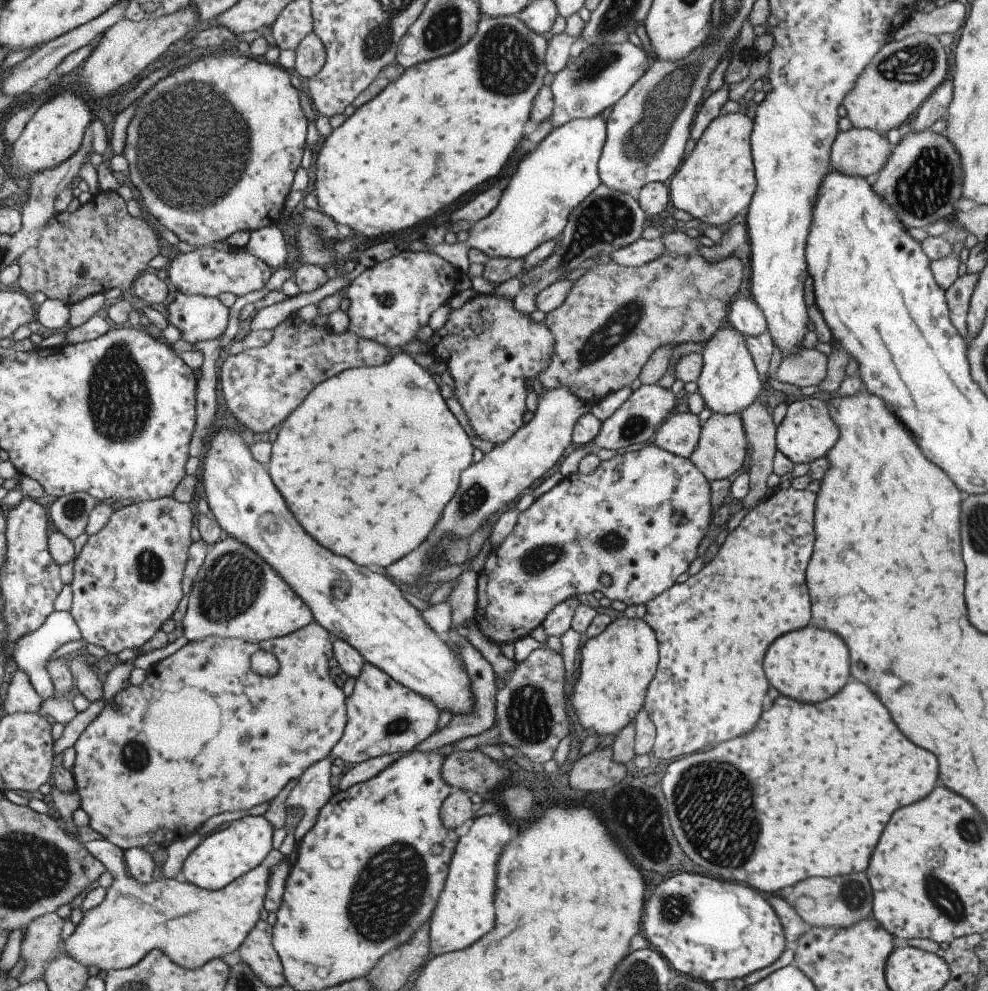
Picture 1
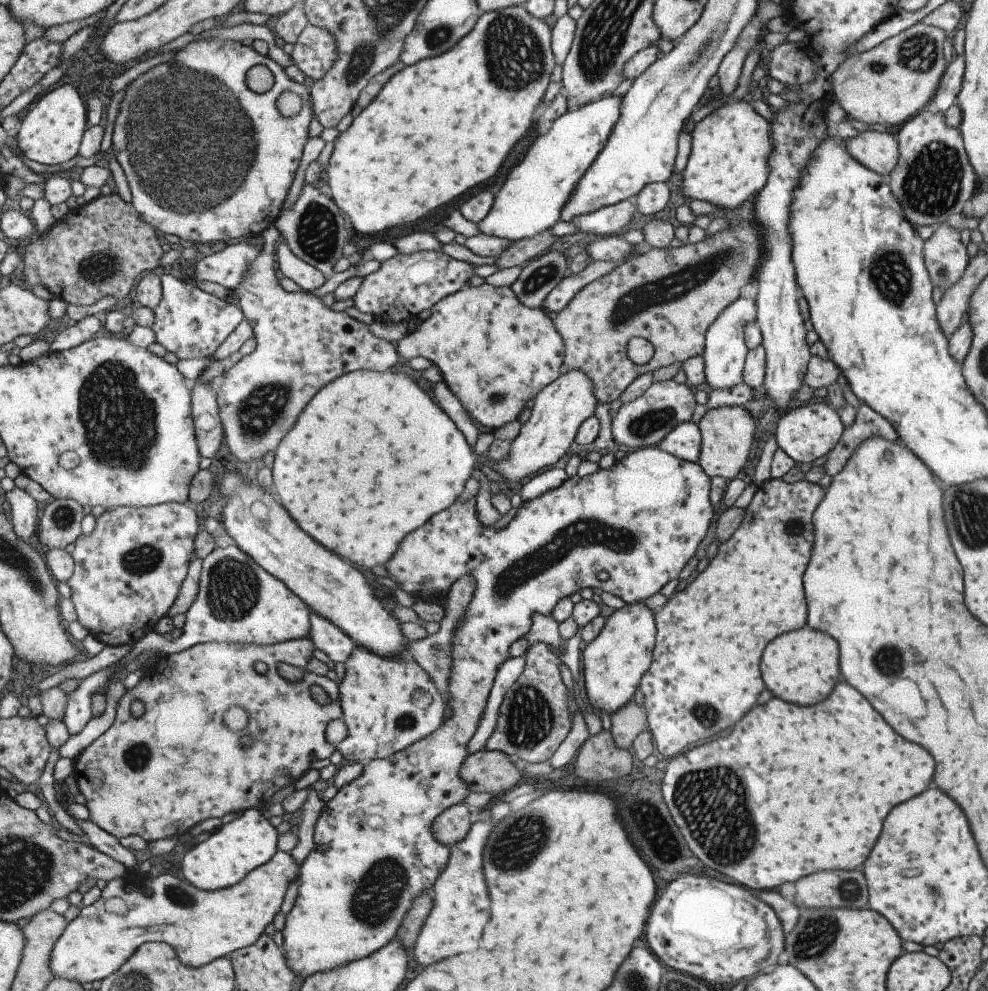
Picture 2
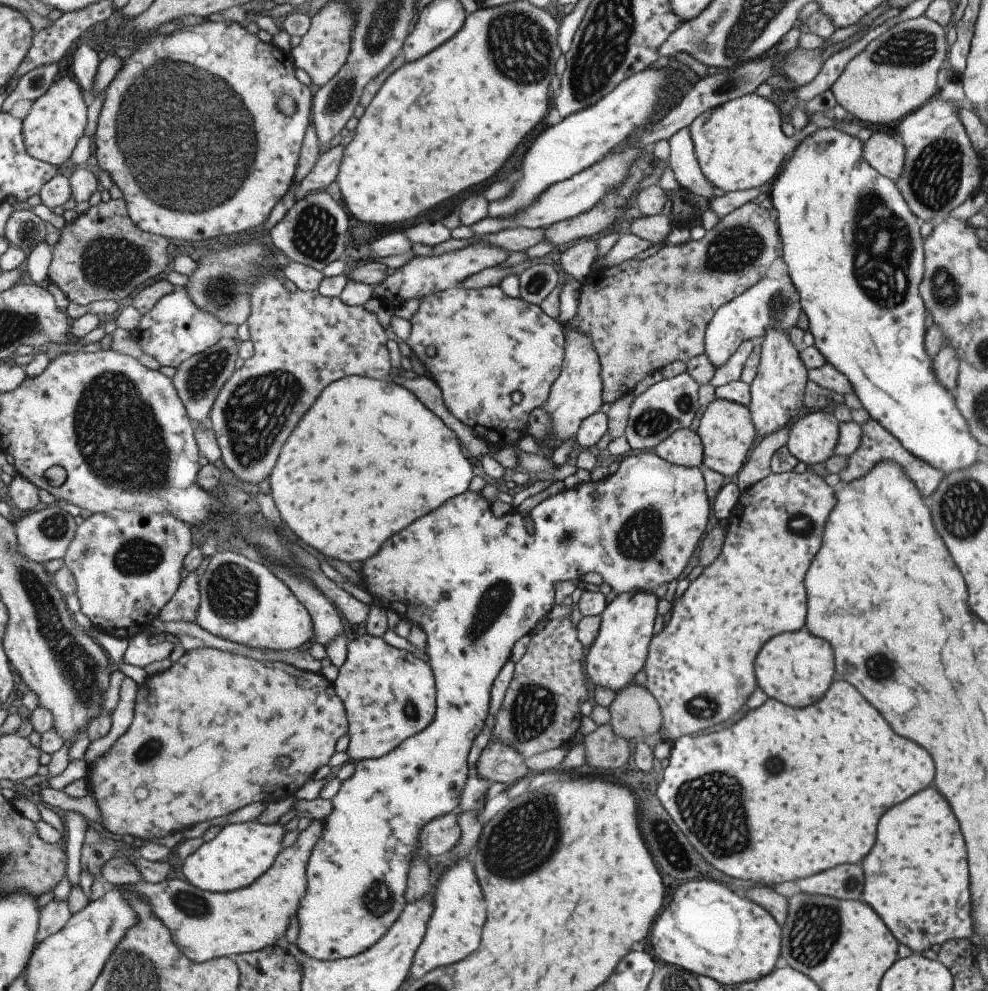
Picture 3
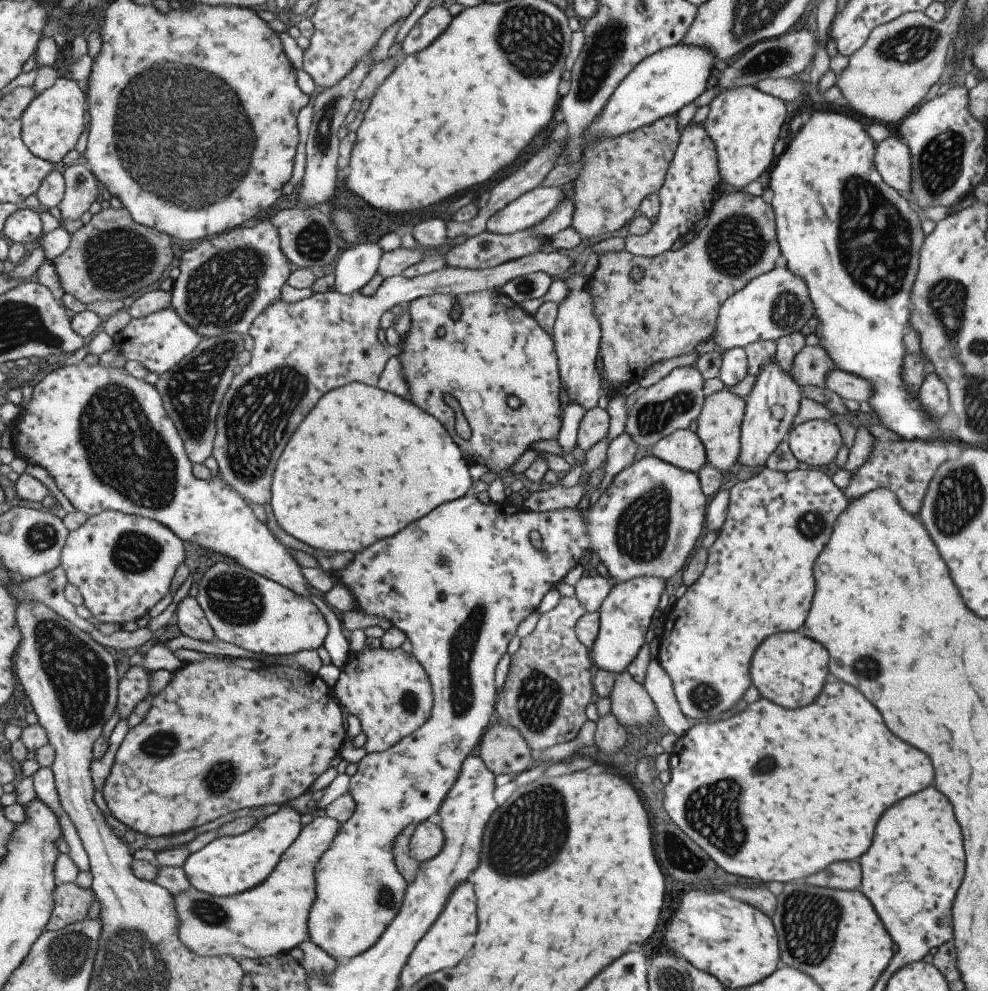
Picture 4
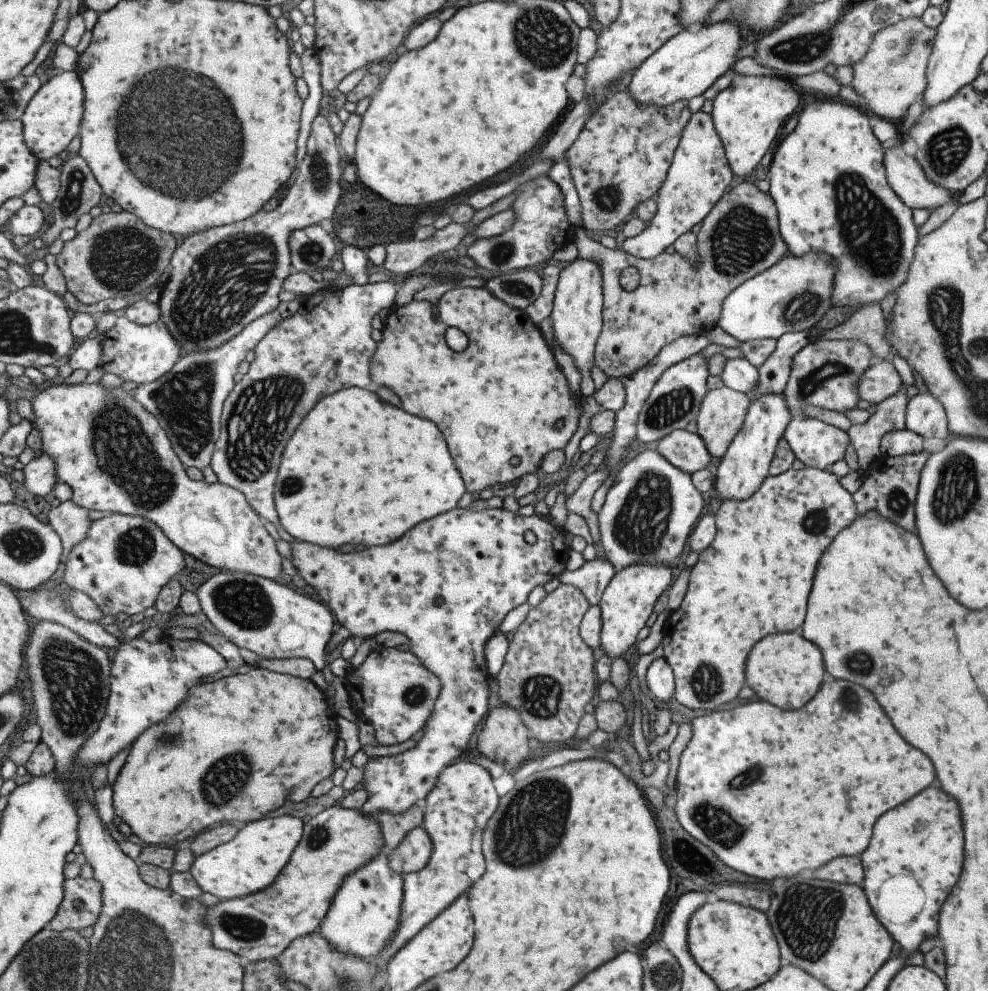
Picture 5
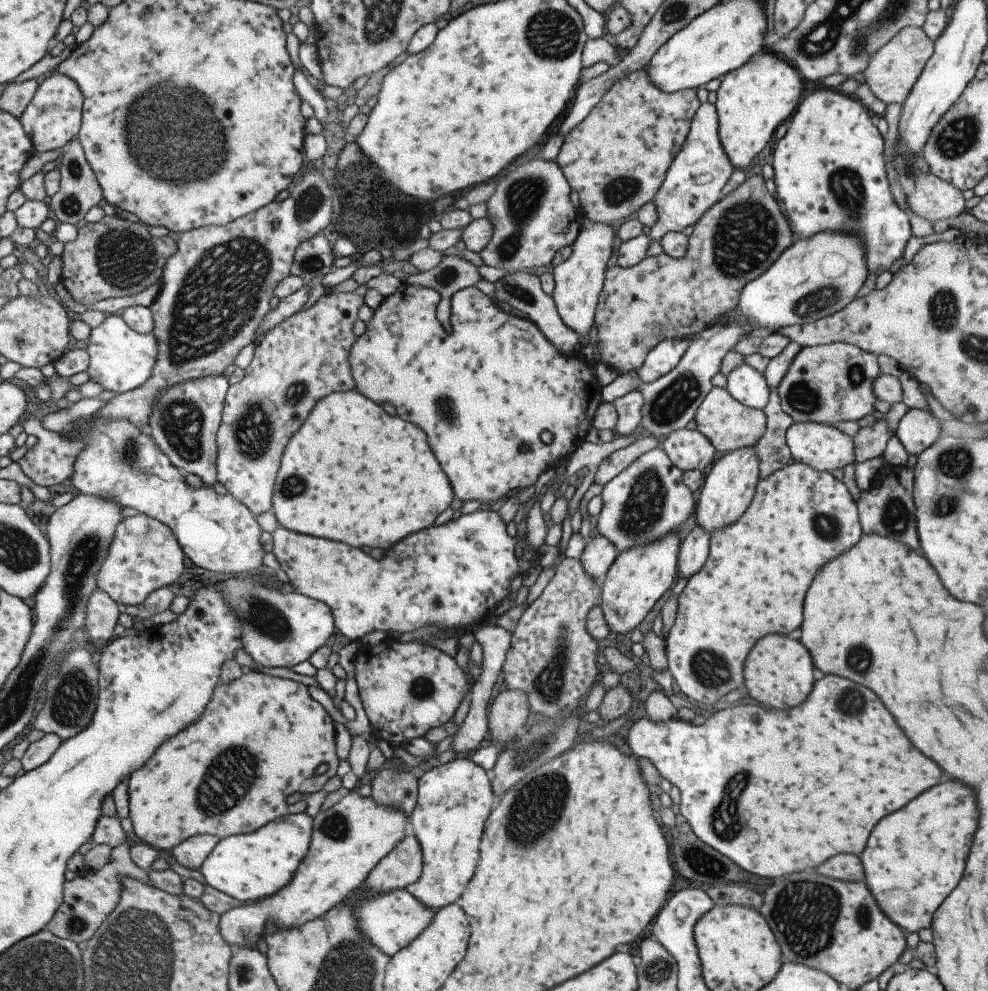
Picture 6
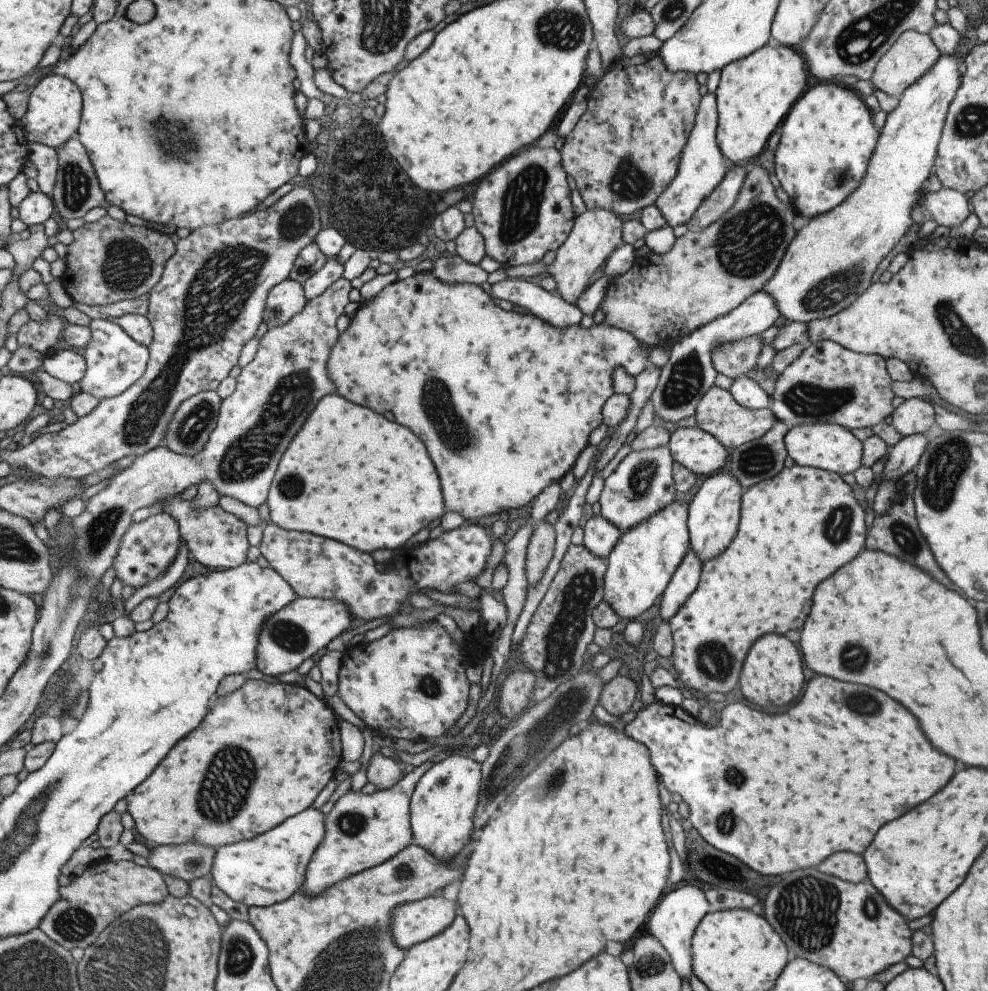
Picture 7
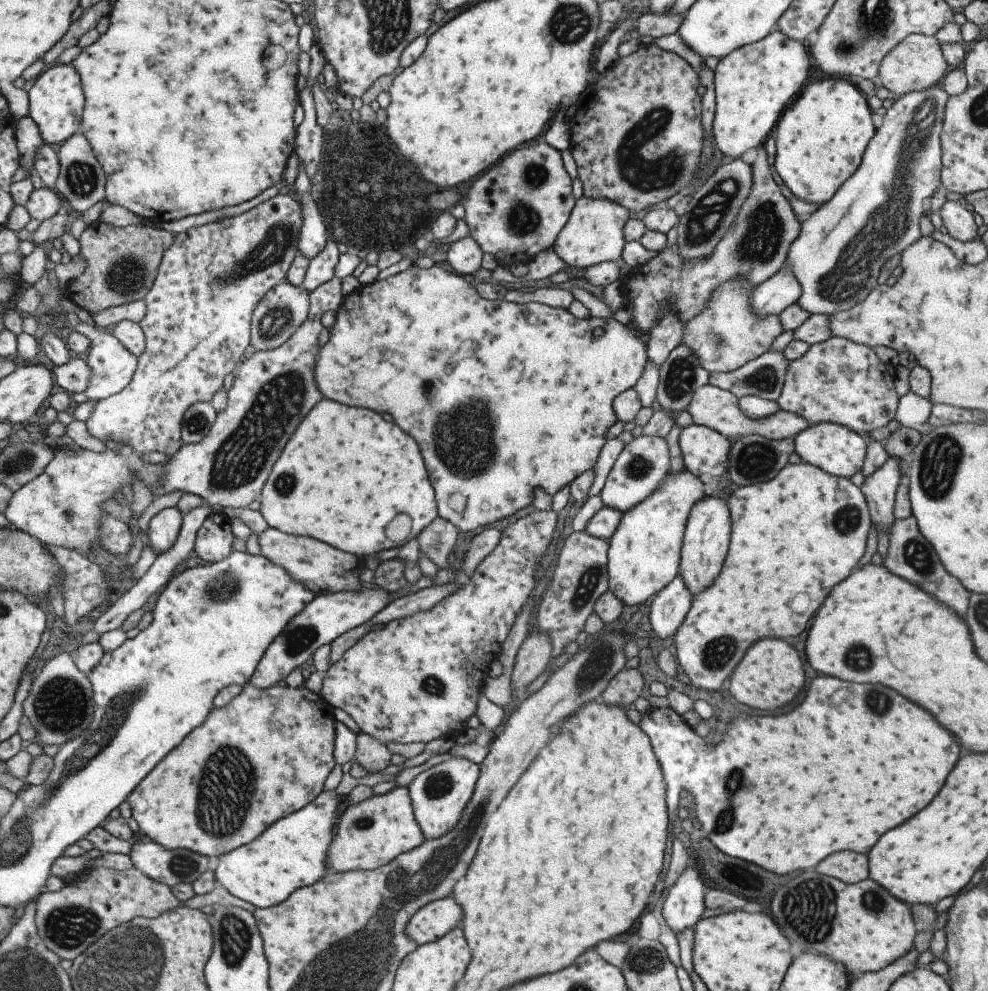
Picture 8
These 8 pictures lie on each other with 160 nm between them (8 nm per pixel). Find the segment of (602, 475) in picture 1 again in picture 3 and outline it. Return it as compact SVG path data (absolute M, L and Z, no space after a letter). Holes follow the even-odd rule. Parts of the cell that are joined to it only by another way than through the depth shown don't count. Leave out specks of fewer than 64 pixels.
M647 452L637 454L637 456L625 456L624 459L621 459L619 461L620 462L618 464L617 470L615 470L613 474L607 476L606 478L603 478L602 480L596 482L591 481L588 484L577 484L576 486L570 489L566 489L562 493L546 498L545 500L542 500L539 504L536 504L531 510L529 510L529 512L527 512L527 514L525 514L525 516L527 516L527 520L529 520L529 524L531 524L531 528L533 528L533 532L531 532L531 534L527 532L527 524L523 522L523 516L521 515L521 513L517 513L515 512L515 510L511 510L509 513L505 513L500 517L496 517L490 510L491 504L485 501L485 499L480 495L479 492L467 490L465 492L462 492L461 494L458 494L457 496L454 496L453 498L450 498L449 500L446 500L443 504L441 504L441 506L435 508L434 511L428 512L427 514L424 514L422 517L415 519L413 522L411 522L411 524L408 524L399 532L396 532L394 535L391 535L390 538L387 539L386 542L378 548L378 551L373 556L370 556L369 559L362 563L358 574L361 576L361 587L371 596L369 604L379 605L381 608L385 610L387 610L388 608L389 610L393 610L393 612L400 614L400 618L403 618L411 622L413 626L417 626L423 631L423 634L425 634L425 647L423 650L426 654L428 665L431 669L434 678L436 692L435 710L431 722L425 728L423 728L422 731L416 732L415 734L412 734L410 737L407 737L405 740L403 740L403 742L400 742L393 750L391 750L391 752L388 752L387 754L384 754L383 756L380 756L376 759L361 759L360 761L354 762L353 774L349 778L347 778L347 780L344 780L340 784L340 787L338 788L338 791L335 793L335 796L331 798L330 801L333 806L333 810L331 814L329 814L329 816L323 819L324 826L322 828L322 836L318 840L318 842L314 844L313 851L310 852L309 862L307 863L307 894L302 898L302 903L300 904L297 914L300 930L299 936L297 938L297 945L294 949L296 952L302 953L303 956L307 956L309 958L320 961L334 961L337 959L352 957L358 955L359 953L362 953L363 951L366 951L367 948L369 948L372 944L375 944L375 942L377 942L381 938L381 936L385 934L385 931L391 926L391 924L395 922L395 919L403 910L405 903L404 890L406 889L406 876L408 868L410 867L410 860L414 859L415 855L421 855L425 860L427 857L427 855L423 856L423 854L421 854L418 851L418 834L424 824L427 824L430 820L433 820L434 818L446 815L447 813L451 812L451 810L453 810L455 806L457 806L460 799L460 792L462 791L463 785L465 784L466 776L468 773L468 762L466 758L470 746L472 745L473 739L482 731L482 728L486 723L486 718L488 717L490 688L493 679L498 675L499 669L503 666L503 664L507 662L507 659L509 658L509 651L513 646L513 642L515 642L515 640L517 640L518 638L521 638L521 636L525 636L525 634L527 635L531 628L533 628L533 626L535 626L535 624L537 624L541 618L545 618L557 611L553 601L553 585L555 584L555 582L559 582L561 580L573 580L574 578L580 580L583 574L587 574L587 572L597 572L597 574L601 576L602 582L608 584L616 594L624 593L627 591L639 590L639 588L645 591L654 591L658 586L661 586L661 584L667 584L669 581L675 580L675 578L679 576L681 570L685 568L685 564L687 564L689 556L693 554L693 547L698 545L698 542L702 538L701 534L703 534L705 526L707 526L707 520L709 520L709 500L707 499L707 495L704 491L704 480L700 468L685 468L679 465L675 466L674 464L671 464L670 462L667 462L666 460L659 458L656 454L650 454Z

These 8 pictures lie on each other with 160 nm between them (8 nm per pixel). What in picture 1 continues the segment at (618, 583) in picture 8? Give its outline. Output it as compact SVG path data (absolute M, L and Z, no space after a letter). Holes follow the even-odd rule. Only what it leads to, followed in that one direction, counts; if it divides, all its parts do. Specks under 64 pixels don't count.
M625 616L611 621L597 636L581 645L579 676L571 690L570 707L583 728L591 728L596 735L617 734L620 728L634 720L635 713L642 708L644 694L653 678L658 661L658 644L655 633L642 619Z

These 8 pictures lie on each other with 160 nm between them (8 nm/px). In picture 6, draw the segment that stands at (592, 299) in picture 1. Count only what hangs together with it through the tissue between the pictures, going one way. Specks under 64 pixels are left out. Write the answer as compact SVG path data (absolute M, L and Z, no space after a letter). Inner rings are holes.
M761 174L749 176L749 178L746 178L735 190L721 197L715 204L712 204L703 212L699 220L693 225L691 234L687 237L686 249L682 257L671 258L662 252L656 256L643 257L643 260L640 260L631 267L621 268L616 264L604 272L603 284L599 291L594 312L594 328L592 333L592 337L601 342L599 362L604 362L617 370L619 374L636 371L642 365L647 353L656 344L667 339L686 339L687 337L692 337L704 328L713 325L717 320L721 320L723 317L727 316L730 311L734 310L736 302L740 297L741 289L748 282L755 280L762 272L765 272L765 270L777 260L777 257L791 244L792 230L789 228L785 217L781 214L778 202L775 200L774 196L769 194L767 189L765 189L763 181L764 179L761 177Z

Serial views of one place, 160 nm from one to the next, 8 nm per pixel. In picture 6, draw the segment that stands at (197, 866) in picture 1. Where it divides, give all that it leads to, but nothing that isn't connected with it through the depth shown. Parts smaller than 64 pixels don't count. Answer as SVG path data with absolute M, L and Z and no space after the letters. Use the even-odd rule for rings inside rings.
M306 813L278 818L246 835L221 839L206 858L200 872L207 884L239 900L257 903L276 895L294 879L299 865L307 856L313 838L313 820Z

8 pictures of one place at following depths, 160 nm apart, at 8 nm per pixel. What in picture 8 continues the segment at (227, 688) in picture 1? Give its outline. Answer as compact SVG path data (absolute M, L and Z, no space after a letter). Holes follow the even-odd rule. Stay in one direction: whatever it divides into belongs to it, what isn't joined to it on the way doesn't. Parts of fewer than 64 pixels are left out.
M247 684L243 692L233 702L229 702L223 708L215 707L214 711L211 712L211 716L209 716L209 720L207 720L207 724L203 724L201 728L191 732L191 736L187 736L187 740L181 746L175 748L175 752L172 751L130 795L130 799L127 802L132 808L132 817L139 824L141 831L151 841L165 846L165 849L186 849L204 856L216 856L218 858L227 855L237 848L250 844L253 840L257 840L259 836L263 835L263 832L267 831L267 828L278 823L279 820L299 812L299 810L307 807L307 804L317 799L320 794L327 792L327 776L331 776L331 772L335 772L335 764L337 764L335 758L333 758L335 722L339 722L339 720L335 720L335 708L332 708L331 704L327 703L325 696L320 696L320 692L310 692L305 686L301 688L291 688L288 686L257 688L253 684ZM215 770L217 770L217 780L219 782L217 782L217 792L213 794L215 798L211 798L211 794L209 794L209 778L215 780L213 778ZM227 792L231 792L231 796L243 796L243 798L219 798L221 794L229 796Z

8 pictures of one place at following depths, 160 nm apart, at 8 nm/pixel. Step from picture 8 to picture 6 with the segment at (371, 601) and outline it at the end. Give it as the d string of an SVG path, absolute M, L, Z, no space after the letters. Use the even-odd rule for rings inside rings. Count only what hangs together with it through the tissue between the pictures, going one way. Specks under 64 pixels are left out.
M235 576L215 585L236 610L243 627L244 650L262 666L294 668L325 645L335 626L331 609L323 602L298 593L282 593L250 576Z

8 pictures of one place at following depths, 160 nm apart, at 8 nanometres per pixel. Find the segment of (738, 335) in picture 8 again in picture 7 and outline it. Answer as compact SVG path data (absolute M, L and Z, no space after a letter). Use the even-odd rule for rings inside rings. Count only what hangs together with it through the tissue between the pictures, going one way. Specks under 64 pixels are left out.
M759 335L748 336L721 345L712 352L710 361L717 373L734 380L751 372L762 346Z

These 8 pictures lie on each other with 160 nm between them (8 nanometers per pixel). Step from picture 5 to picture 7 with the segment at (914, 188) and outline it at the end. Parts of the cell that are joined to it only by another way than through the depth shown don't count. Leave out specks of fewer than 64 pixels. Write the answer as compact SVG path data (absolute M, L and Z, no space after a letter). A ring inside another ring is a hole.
M943 187L937 192L923 194L920 202L939 225L940 232L959 226L969 214L969 202L964 194Z

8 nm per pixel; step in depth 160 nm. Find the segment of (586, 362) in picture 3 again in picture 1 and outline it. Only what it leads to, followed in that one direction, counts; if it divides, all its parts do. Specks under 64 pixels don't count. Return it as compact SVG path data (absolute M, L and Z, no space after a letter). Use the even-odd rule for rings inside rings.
M531 379L531 381L528 382L528 385L531 386L533 391L535 391L536 394L536 408L533 412L532 418L526 423L522 424L506 441L503 441L502 443L499 443L498 445L495 445L495 447L490 451L487 452L487 454L483 454L482 459L477 463L471 463L465 470L461 471L457 490L455 491L455 494L451 497L451 500L447 502L447 504L444 506L444 509L442 510L441 516L439 517L439 520L435 523L434 528L432 529L432 532L427 535L427 538L419 545L417 548L414 548L411 552L408 552L404 557L401 557L399 560L396 560L394 563L391 563L389 566L386 566L386 568L383 570L385 574L390 576L390 578L395 578L395 580L399 580L399 582L402 582L404 584L412 584L412 586L415 586L418 582L421 582L418 580L419 576L421 574L427 574L429 572L433 571L433 568L429 566L429 564L425 565L424 562L428 559L426 558L426 554L443 538L443 537L457 537L458 539L465 539L468 542L469 536L471 536L471 533L483 523L487 523L487 518L491 518L497 510L503 510L513 498L517 498L525 488L529 488L533 482L537 482L537 480L541 480L541 476L561 458L561 454L565 452L565 448L569 446L572 443L572 432L573 427L575 426L576 420L585 413L590 412L590 405L587 403L584 403L580 398L577 398L571 391L568 391L567 387L557 387L552 389L544 389L543 386L541 386L541 383L538 381L538 379Z

